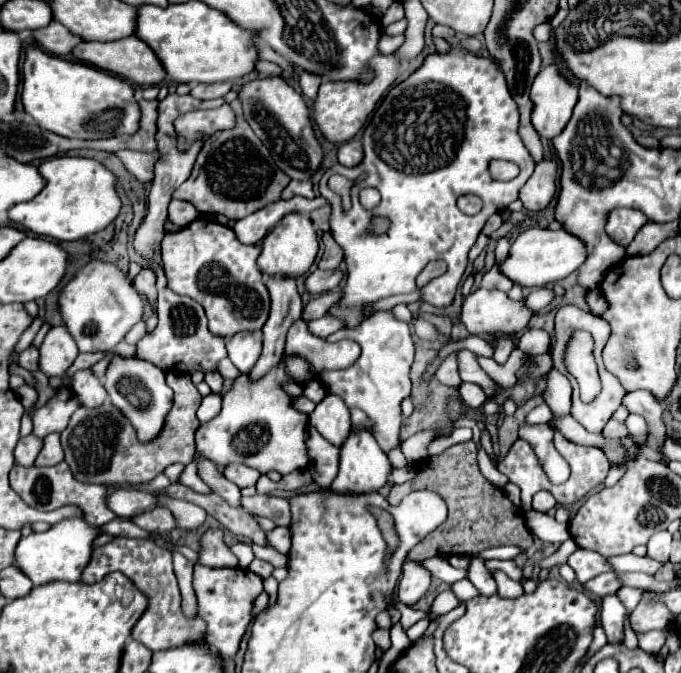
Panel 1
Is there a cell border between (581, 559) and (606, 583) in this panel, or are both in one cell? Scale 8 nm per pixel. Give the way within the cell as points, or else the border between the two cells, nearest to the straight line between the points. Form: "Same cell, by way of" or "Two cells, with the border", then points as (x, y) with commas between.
Two cells, with the border (579, 586), (585, 584), (586, 582), (588, 582), (588, 580), (591, 580), (592, 578), (599, 576), (600, 574), (615, 571)

